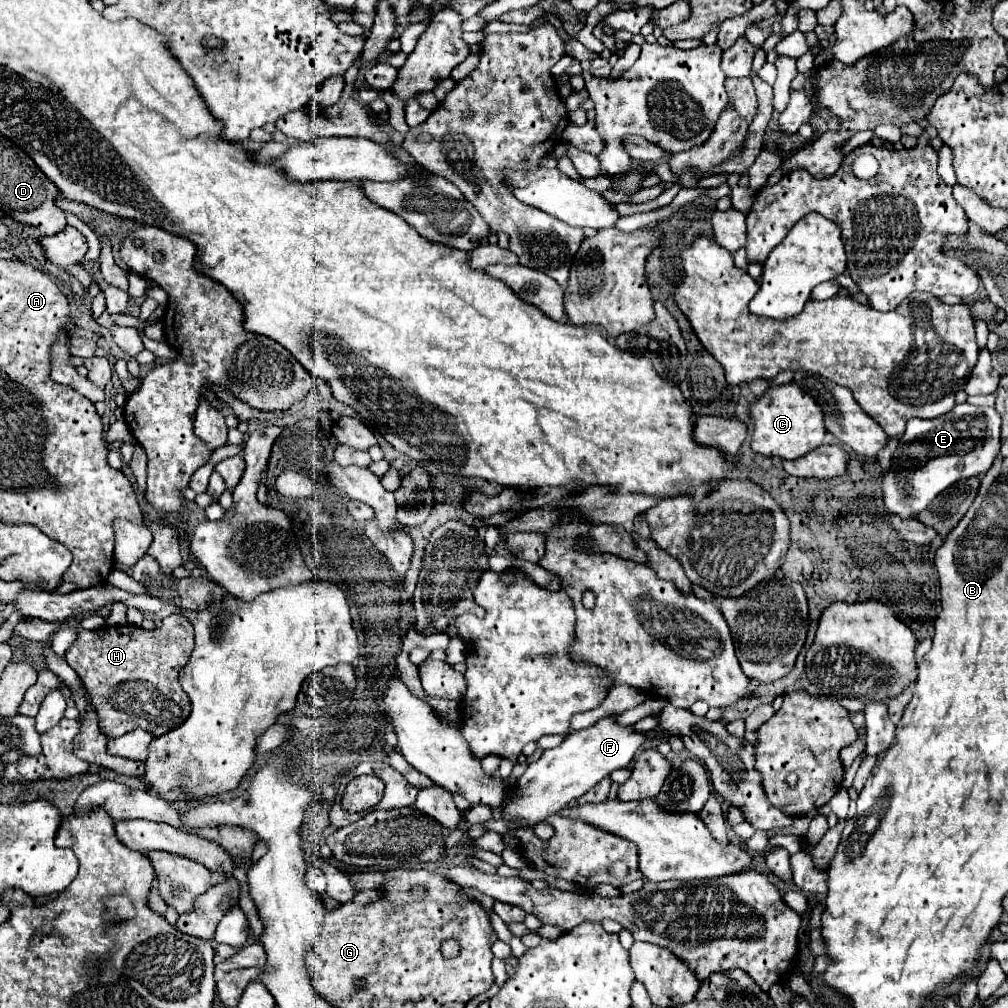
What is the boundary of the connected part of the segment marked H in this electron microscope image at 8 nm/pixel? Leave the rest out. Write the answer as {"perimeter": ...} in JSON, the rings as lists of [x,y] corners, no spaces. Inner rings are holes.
{"perimeter":[[[172,614],[164,618],[164,624],[154,630],[144,630],[140,626],[104,626],[98,630],[84,630],[78,626],[78,640],[68,648],[66,662],[70,668],[76,670],[80,680],[84,682],[84,688],[90,696],[90,704],[96,708],[100,730],[108,738],[122,736],[126,732],[132,732],[134,728],[142,728],[150,732],[154,738],[178,728],[186,722],[190,716],[190,698],[180,688],[178,674],[188,662],[190,654],[194,650],[194,630],[192,624],[180,616]]]}

